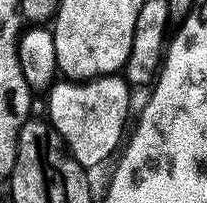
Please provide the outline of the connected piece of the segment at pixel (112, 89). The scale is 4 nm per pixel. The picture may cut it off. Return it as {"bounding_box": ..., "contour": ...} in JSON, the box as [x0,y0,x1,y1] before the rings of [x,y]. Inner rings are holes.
{"bounding_box":[49,73,132,169],"contour":[[[118,73],[85,81],[58,81],[49,88],[49,122],[58,130],[67,151],[80,166],[87,169],[98,167],[110,154],[113,156],[119,150],[127,130],[126,118],[132,115],[131,94],[130,84]]]}

